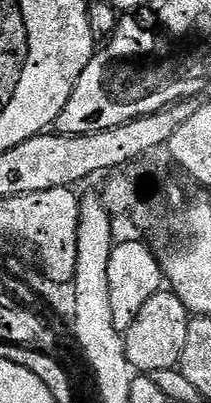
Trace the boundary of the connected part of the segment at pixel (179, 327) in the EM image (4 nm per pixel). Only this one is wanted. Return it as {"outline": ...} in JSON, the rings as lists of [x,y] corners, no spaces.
{"outline":[[[163,289],[148,297],[144,309],[136,313],[136,321],[124,332],[128,361],[135,372],[153,373],[155,371],[175,370],[182,362],[184,341],[188,341],[188,325],[192,312],[186,308],[184,301],[176,297],[174,292]]]}

